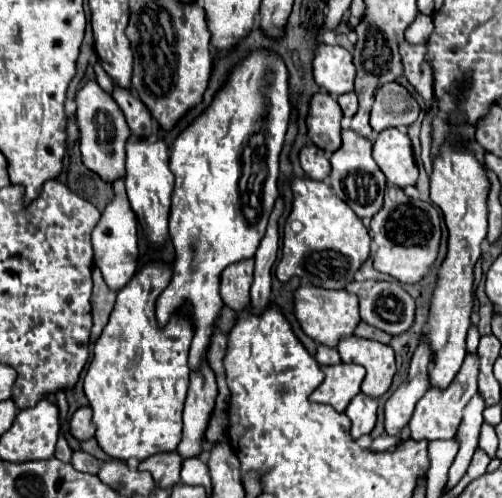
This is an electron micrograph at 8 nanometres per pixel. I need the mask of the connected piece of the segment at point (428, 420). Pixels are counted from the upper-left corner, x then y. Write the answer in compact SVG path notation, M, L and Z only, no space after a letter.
M467 354L459 374L455 376L455 380L451 382L451 386L447 390L427 390L425 396L421 398L421 402L415 406L415 412L411 416L409 422L409 432L411 432L411 440L449 440L455 436L461 418L463 418L463 408L467 406L467 402L471 400L471 396L477 392L477 370L479 370L479 356L471 356Z

